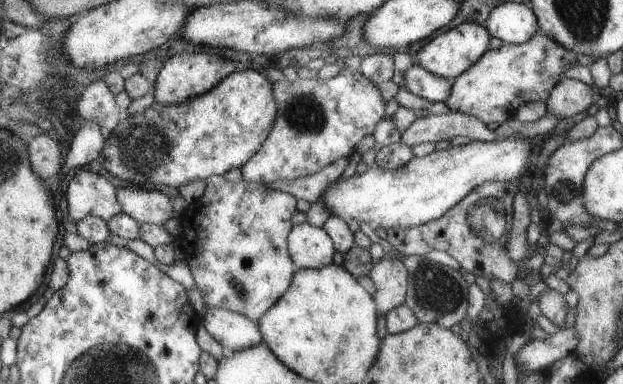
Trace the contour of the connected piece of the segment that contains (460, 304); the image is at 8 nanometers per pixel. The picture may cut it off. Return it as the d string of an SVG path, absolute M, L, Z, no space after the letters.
M403 255L402 262L410 272L410 289L406 304L415 312L420 323L436 323L443 327L460 324L469 308L469 282L461 270L439 264L423 255Z

